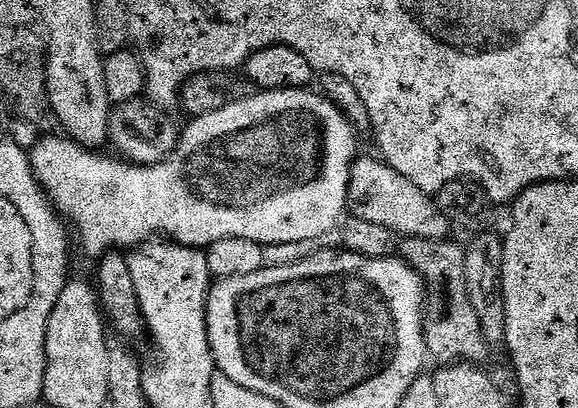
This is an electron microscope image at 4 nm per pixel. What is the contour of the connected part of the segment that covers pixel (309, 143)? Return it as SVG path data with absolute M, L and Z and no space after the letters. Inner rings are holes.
M307 88L303 89L269 89L257 92L245 101L234 103L230 107L222 107L222 111L214 111L214 115L202 115L189 120L188 126L183 126L179 134L176 149L168 156L167 161L160 161L157 165L133 165L123 159L111 161L103 157L100 151L77 145L71 139L60 137L44 137L33 149L30 149L32 172L36 175L36 182L46 194L53 210L61 218L69 217L76 233L80 236L80 245L84 253L93 259L99 259L106 253L113 252L114 247L139 247L159 235L177 245L187 245L190 249L203 250L205 247L218 243L218 239L250 239L259 245L281 245L282 243L302 243L319 237L327 238L328 232L337 228L338 222L345 216L349 208L348 188L350 187L350 175L352 164L358 156L356 150L357 130L345 119L344 113L334 107L332 101L321 95L313 93Z

